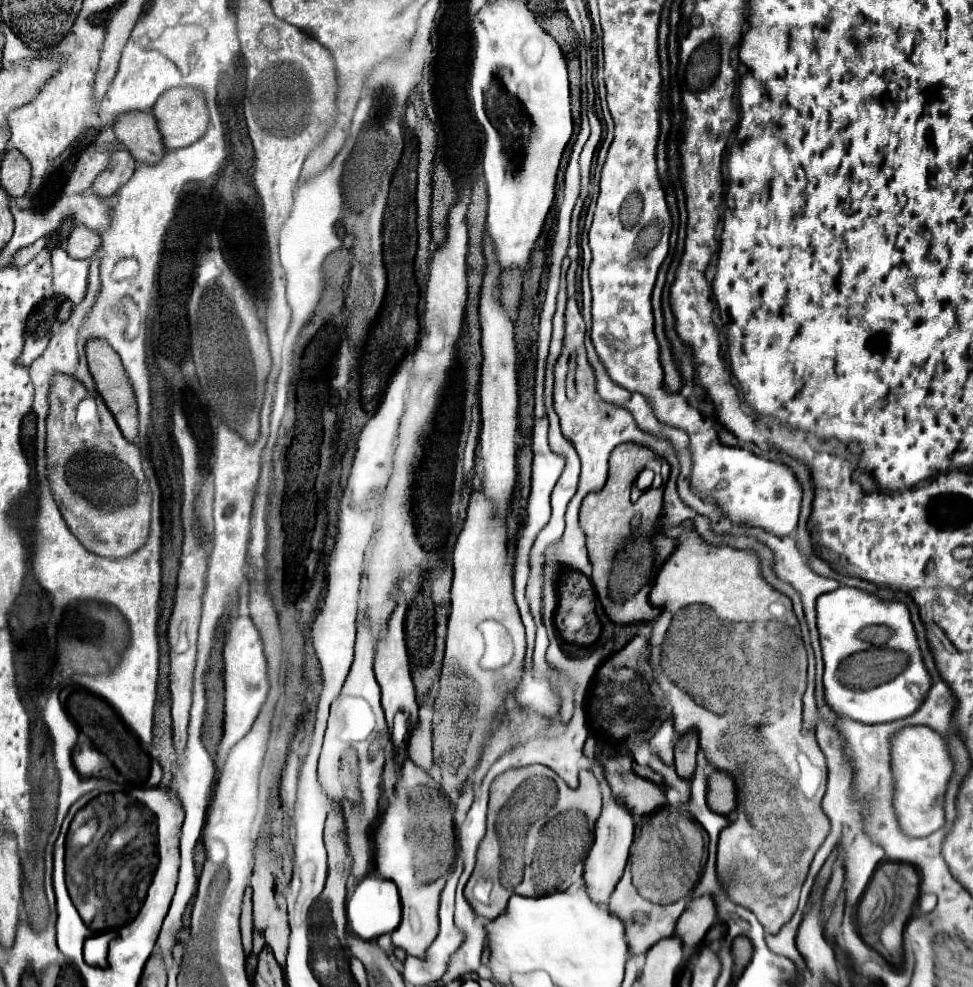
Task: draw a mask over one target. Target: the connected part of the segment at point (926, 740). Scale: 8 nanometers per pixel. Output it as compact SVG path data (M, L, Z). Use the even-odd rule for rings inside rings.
M928 726L902 728L892 738L892 774L894 774L894 810L904 834L920 838L940 830L946 822L942 820L944 794L954 774L954 760L948 750L946 738Z

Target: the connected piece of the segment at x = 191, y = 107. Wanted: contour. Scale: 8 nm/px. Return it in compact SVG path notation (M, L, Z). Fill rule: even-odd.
M172 88L172 90L166 90L158 98L152 112L154 112L156 120L158 120L158 128L162 132L164 146L168 150L184 148L184 146L190 146L196 140L200 140L204 136L206 128L208 128L208 122L210 122L206 98L204 98L202 90L196 90L196 88Z

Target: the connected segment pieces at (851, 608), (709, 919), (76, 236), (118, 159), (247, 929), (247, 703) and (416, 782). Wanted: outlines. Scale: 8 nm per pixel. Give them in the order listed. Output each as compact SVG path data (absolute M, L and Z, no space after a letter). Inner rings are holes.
M840 586L834 592L822 594L816 602L816 618L818 618L818 630L820 630L820 642L822 642L822 654L824 654L824 688L826 688L826 700L832 706L834 712L848 716L852 720L864 722L864 724L882 724L882 722L894 722L908 718L920 708L920 700L916 700L910 692L912 684L918 684L922 688L932 686L930 672L926 670L926 664L922 660L922 650L916 638L914 624L910 620L910 610L900 600L882 600L870 592L864 592L860 588ZM872 626L884 626L890 630L888 640L874 644L870 636L866 636L864 630Z
M710 894L694 896L678 920L676 934L688 950L694 950L716 922L716 902Z
M76 226L66 242L66 252L72 258L90 258L98 252L100 248L100 236L98 232L86 228L86 226Z
M126 148L116 150L110 158L108 168L94 180L94 184L92 184L94 194L98 194L102 198L114 196L124 186L124 182L128 182L128 178L134 174L134 170L136 170L136 160L132 158L132 154Z
M248 888L244 894L244 906L242 906L242 944L244 944L244 952L246 956L250 956L252 952L252 890Z
M234 616L230 618L228 640L224 646L224 684L226 684L226 718L224 718L224 736L218 744L216 768L220 770L228 758L230 748L242 740L252 728L254 720L260 714L262 704L266 702L270 682L268 682L268 662L264 656L264 646L258 628L254 626L250 616Z
M406 760L400 774L402 778L396 786L394 798L374 834L374 864L382 878L392 880L398 886L402 900L402 922L392 932L394 946L424 960L428 946L438 936L438 898L456 858L454 810L438 784L414 762Z

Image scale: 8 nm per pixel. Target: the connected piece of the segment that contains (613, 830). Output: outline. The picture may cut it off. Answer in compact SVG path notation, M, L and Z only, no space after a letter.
M614 798L608 806L602 808L602 814L596 820L596 840L594 840L594 846L588 854L586 870L584 870L584 882L586 882L594 902L602 904L602 902L610 900L610 894L614 892L614 886L616 886L616 882L620 880L620 876L624 872L632 838L634 838L632 814L624 806L624 802Z

